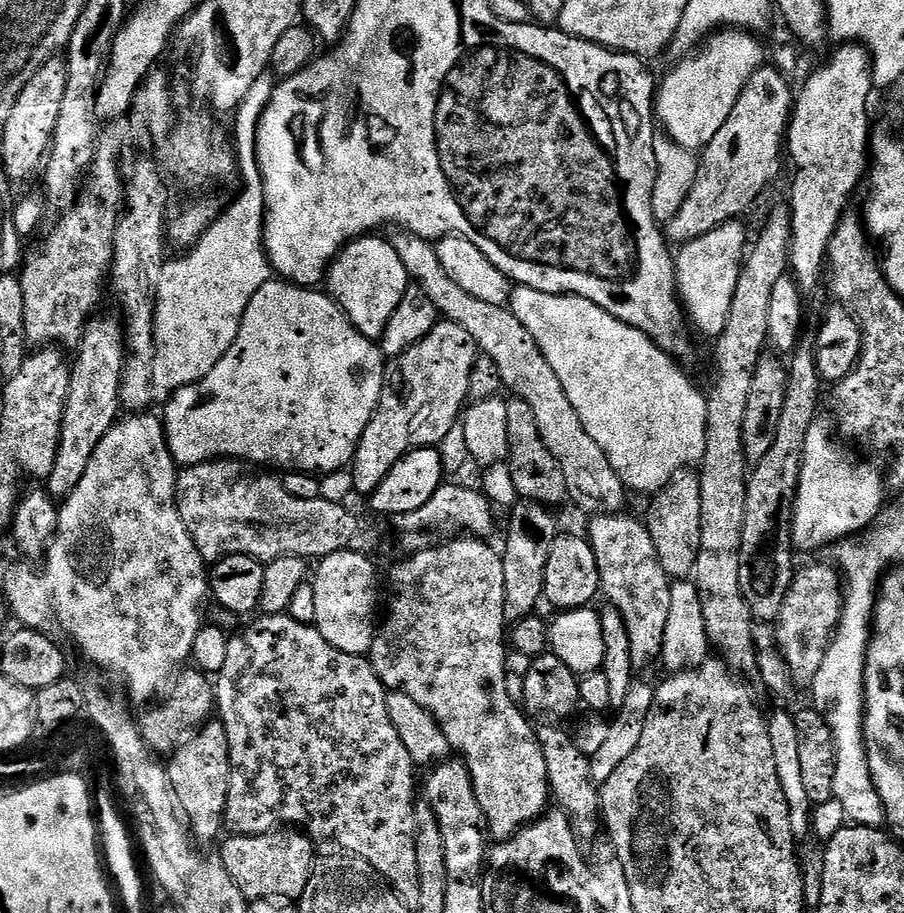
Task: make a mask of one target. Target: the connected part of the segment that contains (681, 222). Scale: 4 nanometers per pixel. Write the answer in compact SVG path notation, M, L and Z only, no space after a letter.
M772 66L759 68L746 82L738 102L734 102L734 110L730 110L730 118L714 134L714 138L702 150L702 174L697 175L690 194L682 202L678 214L667 221L666 236L673 245L683 246L691 240L702 238L702 234L710 234L718 226L743 217L743 212L752 208L752 203L776 180L776 151L781 151L782 137L786 132L794 109L794 88L788 85L789 77Z

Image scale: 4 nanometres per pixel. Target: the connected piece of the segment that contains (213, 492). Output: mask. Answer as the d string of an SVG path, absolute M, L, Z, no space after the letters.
M235 458L207 460L205 464L185 467L176 477L176 505L194 546L206 562L224 560L230 555L248 555L261 562L277 560L283 556L301 556L311 561L312 556L323 558L344 549L372 554L380 544L380 528L368 520L359 520L344 504L329 500L303 501L294 498L285 490L279 479L271 476L271 471L261 470L251 463Z

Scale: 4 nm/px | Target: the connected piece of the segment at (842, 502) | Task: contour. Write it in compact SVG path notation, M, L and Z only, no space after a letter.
M819 431L808 434L793 508L793 547L812 552L867 531L884 504L883 480L881 470L872 464L852 466L851 456Z

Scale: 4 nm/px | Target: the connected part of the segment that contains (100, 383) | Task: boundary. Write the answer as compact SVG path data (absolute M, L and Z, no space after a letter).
M93 319L85 328L84 337L78 345L80 357L76 364L74 360L71 365L72 377L68 397L64 400L58 458L54 458L54 470L46 481L46 491L53 498L69 496L74 486L82 482L82 474L86 474L86 466L90 466L90 458L94 458L98 442L106 438L122 412L120 383L125 359L124 325L119 319L100 319Z

